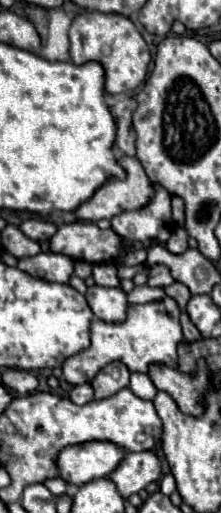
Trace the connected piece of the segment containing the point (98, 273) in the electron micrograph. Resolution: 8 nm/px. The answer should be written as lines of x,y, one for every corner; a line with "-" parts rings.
112,262
92,266
92,278
98,286
118,286
120,280
116,276
116,266

